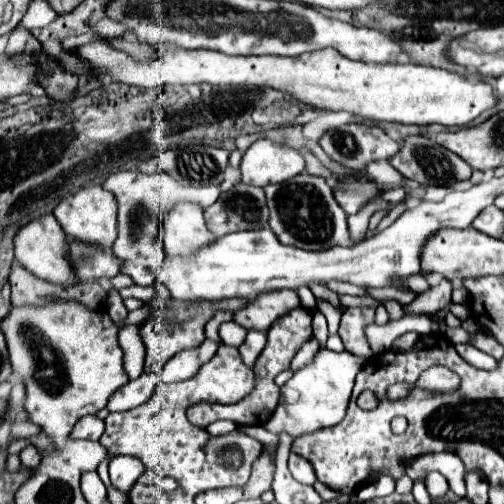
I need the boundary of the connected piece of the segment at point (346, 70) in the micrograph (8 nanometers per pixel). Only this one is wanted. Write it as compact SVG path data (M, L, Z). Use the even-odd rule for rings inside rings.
M95 38L79 48L75 48L83 64L97 76L111 82L137 86L137 88L163 88L167 84L171 86L189 86L189 84L211 84L211 86L267 86L275 88L279 92L289 94L297 102L309 104L319 110L345 110L353 116L369 118L375 122L397 122L397 124L443 124L443 126L465 126L473 122L483 110L495 106L497 96L493 88L487 82L471 82L459 74L439 70L439 68L427 68L419 64L369 64L369 62L355 62L345 56L341 56L333 48L307 52L295 58L283 58L283 56L227 56L213 50L185 50L175 44L159 44L159 56L157 58L145 58L137 60L129 56L123 50L117 50L111 46L109 38Z

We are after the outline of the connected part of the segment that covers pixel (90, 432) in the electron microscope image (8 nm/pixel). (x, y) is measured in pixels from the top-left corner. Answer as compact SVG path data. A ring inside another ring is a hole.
M83 416L75 424L71 436L73 438L81 438L81 440L95 440L97 442L103 436L103 430L105 430L103 420L99 420L97 416Z

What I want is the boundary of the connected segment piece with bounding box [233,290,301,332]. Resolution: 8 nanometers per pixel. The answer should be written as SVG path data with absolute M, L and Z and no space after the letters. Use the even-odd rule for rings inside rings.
M281 290L281 292L267 292L265 296L257 296L253 304L239 310L233 320L241 324L247 330L261 330L267 332L273 322L277 322L281 316L291 312L293 308L299 308L301 300L295 290Z

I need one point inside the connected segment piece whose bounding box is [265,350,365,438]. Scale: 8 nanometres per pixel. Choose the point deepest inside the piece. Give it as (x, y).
(317, 397)

